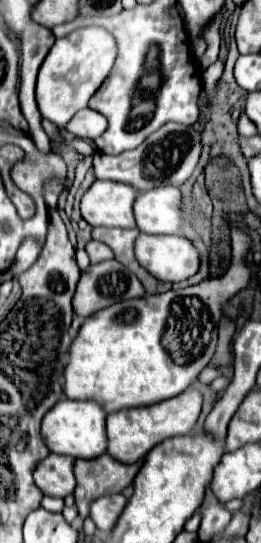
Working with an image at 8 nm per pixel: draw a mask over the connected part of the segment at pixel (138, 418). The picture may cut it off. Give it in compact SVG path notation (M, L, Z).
M187 388L183 394L173 396L169 400L143 406L143 408L127 408L107 416L107 454L119 462L133 464L141 460L153 446L171 438L189 434L195 426L199 412L201 412L201 392L195 388Z

